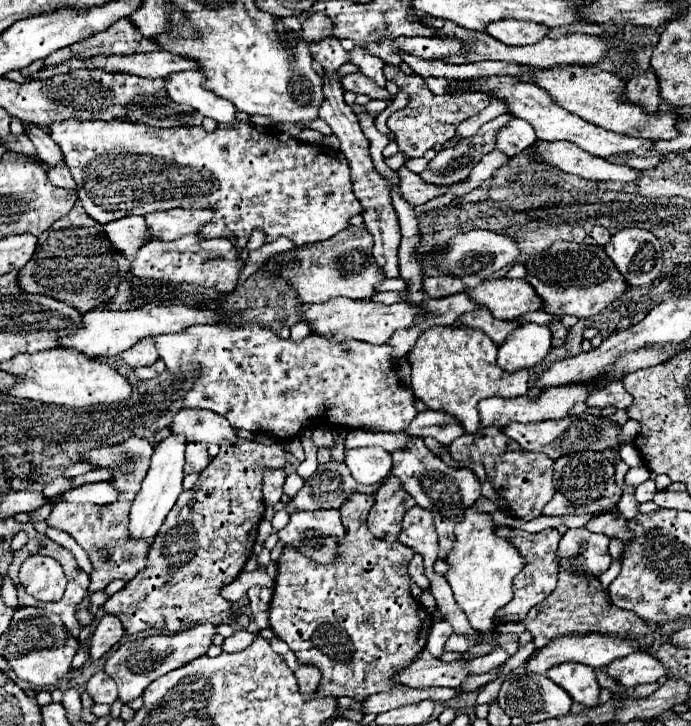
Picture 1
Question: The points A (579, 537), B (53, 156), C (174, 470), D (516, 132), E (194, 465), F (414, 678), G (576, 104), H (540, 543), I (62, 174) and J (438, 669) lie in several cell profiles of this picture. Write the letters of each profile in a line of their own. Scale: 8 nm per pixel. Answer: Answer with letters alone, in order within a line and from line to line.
A
B
C
D
E
F J
G
H
I

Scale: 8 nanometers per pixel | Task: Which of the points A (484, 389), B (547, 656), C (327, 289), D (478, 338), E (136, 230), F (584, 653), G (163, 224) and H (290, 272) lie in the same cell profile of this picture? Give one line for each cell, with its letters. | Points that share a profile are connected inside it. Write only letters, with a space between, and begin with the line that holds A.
A D
B F
C H
E
G

